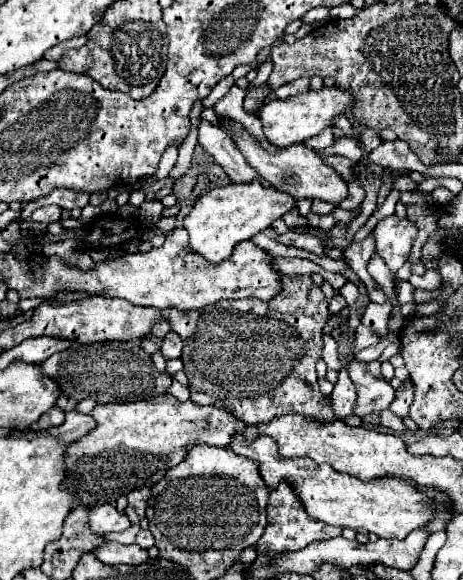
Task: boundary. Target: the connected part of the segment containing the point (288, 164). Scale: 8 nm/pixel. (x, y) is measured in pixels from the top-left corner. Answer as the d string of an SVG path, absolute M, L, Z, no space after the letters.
M230 132L232 140L236 142L238 150L244 154L246 162L252 164L252 168L264 178L268 180L274 188L292 194L294 198L320 198L326 202L332 202L334 206L338 206L344 198L348 198L348 184L344 178L340 178L340 174L336 174L336 170L332 166L328 166L314 150L306 148L304 144L296 144L296 146L288 146L278 154L266 154L260 148L260 142L250 134L250 132Z

